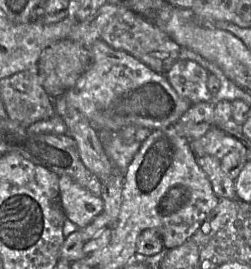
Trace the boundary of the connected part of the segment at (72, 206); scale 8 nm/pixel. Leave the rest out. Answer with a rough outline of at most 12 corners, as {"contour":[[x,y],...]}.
{"contour":[[68,175],[59,177],[66,218],[79,229],[103,212],[103,201]]}

